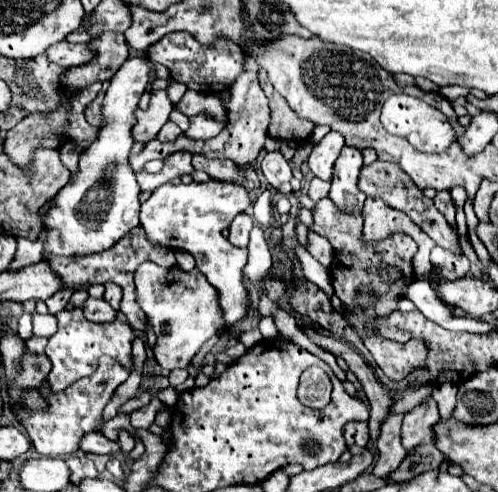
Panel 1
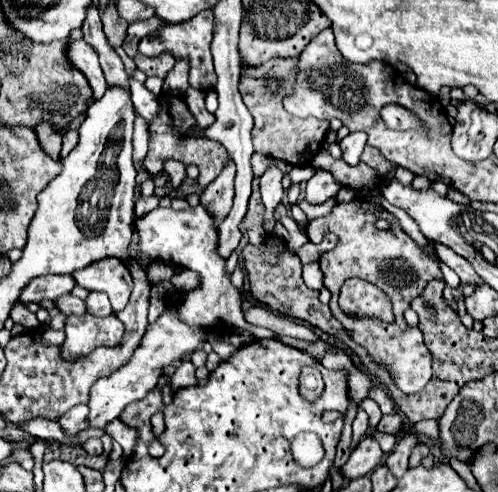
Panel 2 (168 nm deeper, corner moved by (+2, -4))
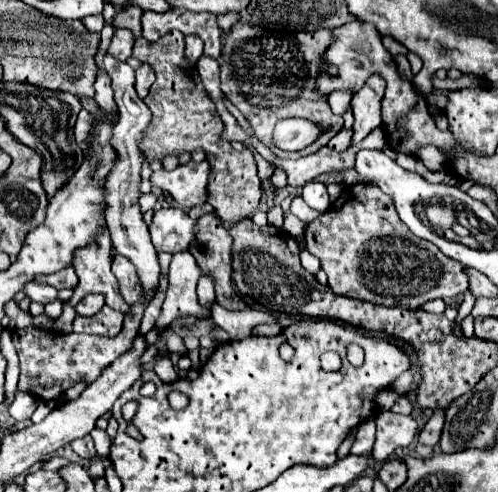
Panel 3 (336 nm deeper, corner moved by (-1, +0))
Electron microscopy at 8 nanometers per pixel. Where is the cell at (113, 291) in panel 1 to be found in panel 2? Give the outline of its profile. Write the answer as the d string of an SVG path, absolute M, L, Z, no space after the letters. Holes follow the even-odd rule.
M92 291L86 301L88 301L88 311L92 315L96 315L96 317L108 317L108 315L112 315L112 307L110 307L108 295Z

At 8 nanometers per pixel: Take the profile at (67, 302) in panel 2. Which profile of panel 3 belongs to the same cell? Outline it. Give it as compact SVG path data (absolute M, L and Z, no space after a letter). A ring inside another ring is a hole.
M29 281L25 283L23 287L23 293L27 297L31 297L31 301L37 301L37 303L51 303L57 299L57 291L55 287L49 287L49 285L41 285L41 283L35 283L35 281Z

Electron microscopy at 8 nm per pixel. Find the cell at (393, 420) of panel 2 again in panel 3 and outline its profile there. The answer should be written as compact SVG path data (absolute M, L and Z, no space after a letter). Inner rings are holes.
M381 411L375 419L377 441L373 445L373 459L383 463L395 449L407 447L417 435L417 421L411 415L395 415L391 411Z

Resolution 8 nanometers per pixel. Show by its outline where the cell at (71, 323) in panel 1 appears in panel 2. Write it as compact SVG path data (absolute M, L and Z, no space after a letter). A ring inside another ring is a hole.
M76 315L66 317L66 341L60 347L60 357L66 361L76 361L88 353L92 353L98 347L116 347L120 345L122 337L124 337L124 325L116 315L110 317L94 317L94 315L86 315L84 319L76 319Z

